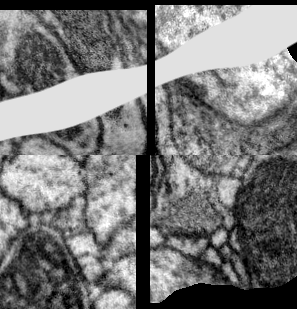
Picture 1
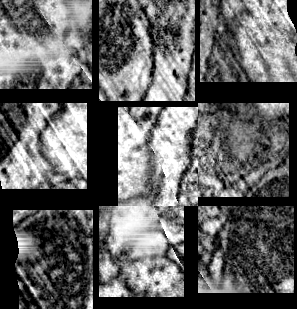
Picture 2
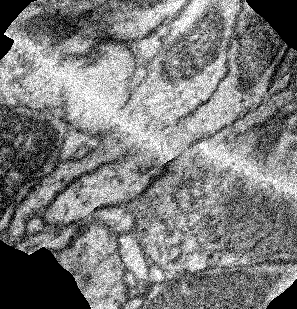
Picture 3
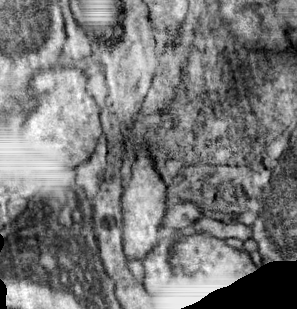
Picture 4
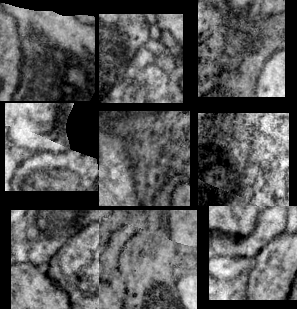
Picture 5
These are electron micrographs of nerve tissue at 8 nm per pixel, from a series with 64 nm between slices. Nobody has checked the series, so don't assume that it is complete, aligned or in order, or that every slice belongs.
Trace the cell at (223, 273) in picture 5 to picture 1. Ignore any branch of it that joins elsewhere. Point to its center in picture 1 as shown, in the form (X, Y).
(128, 240)

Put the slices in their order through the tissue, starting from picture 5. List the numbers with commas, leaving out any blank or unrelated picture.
5, 4, 3, 2, 1

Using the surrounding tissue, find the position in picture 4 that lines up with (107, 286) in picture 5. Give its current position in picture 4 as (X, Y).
(159, 12)

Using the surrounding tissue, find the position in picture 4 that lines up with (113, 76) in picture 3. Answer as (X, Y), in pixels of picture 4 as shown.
(76, 98)

